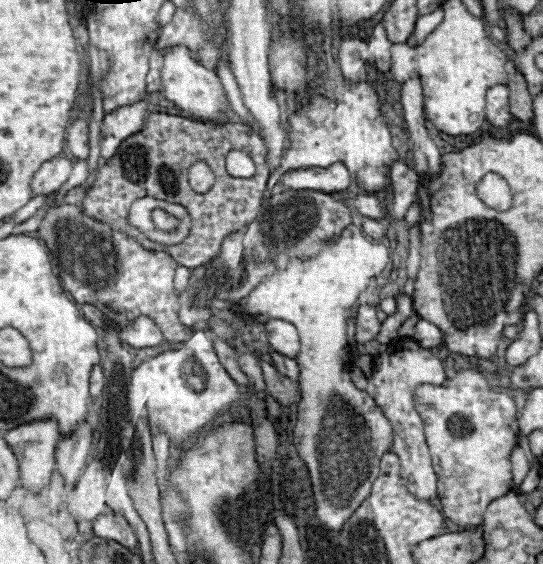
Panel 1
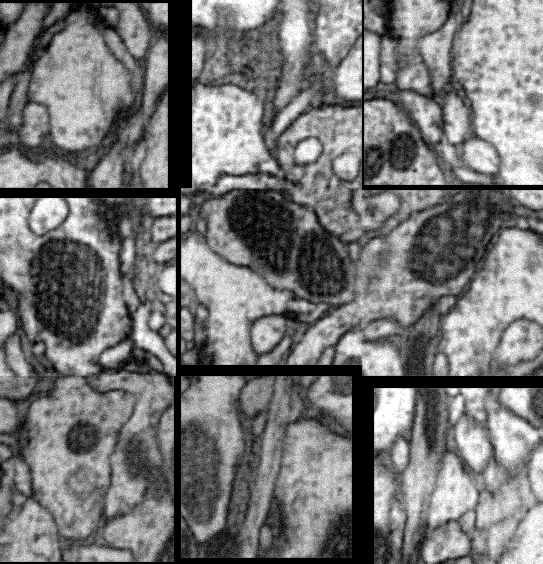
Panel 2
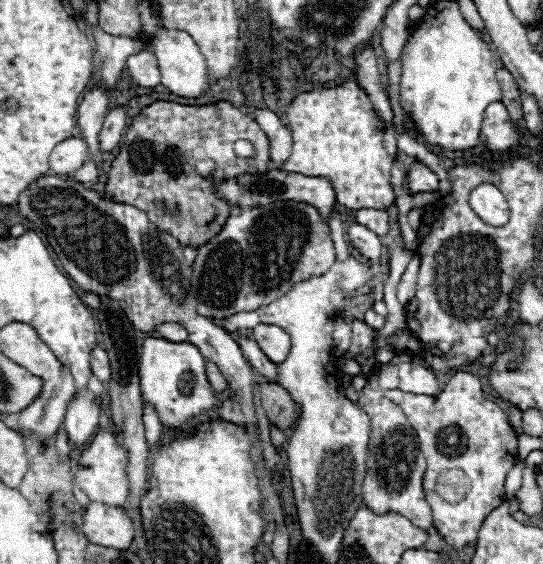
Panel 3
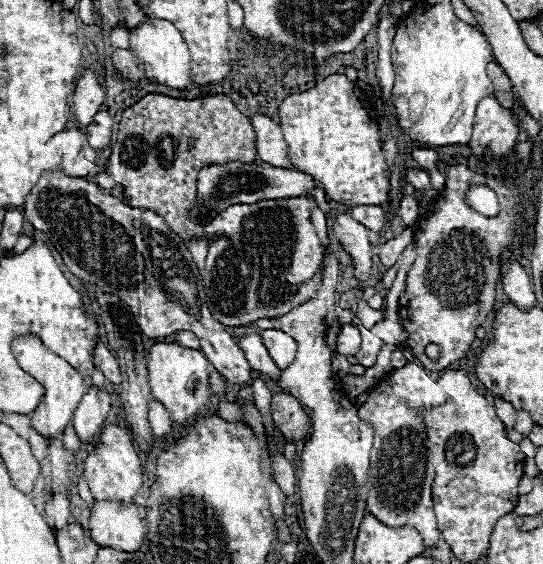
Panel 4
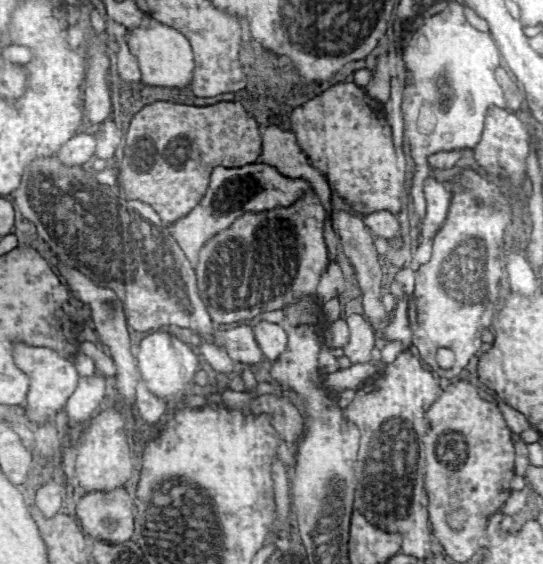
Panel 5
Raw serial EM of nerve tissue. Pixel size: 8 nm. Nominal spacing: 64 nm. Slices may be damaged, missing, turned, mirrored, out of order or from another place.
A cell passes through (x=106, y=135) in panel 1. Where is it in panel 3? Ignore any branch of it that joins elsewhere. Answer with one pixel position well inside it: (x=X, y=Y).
(x=110, y=135)

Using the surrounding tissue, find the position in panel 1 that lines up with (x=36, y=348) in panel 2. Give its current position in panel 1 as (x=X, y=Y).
(x=507, y=328)

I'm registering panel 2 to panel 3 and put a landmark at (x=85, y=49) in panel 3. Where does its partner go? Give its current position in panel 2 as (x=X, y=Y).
(x=459, y=46)

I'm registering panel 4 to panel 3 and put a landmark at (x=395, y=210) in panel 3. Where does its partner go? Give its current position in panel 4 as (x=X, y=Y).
(x=386, y=205)

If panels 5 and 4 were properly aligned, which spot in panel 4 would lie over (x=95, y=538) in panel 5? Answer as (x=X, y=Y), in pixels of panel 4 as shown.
(x=104, y=543)

